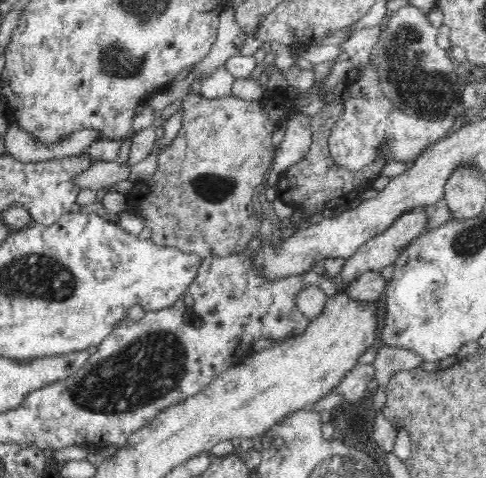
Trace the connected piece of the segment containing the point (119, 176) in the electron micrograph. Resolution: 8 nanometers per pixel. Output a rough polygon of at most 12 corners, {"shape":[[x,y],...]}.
{"shape":[[97,161],[71,178],[82,191],[109,190],[127,181],[131,167]]}

